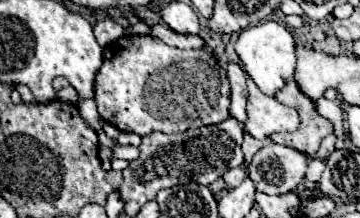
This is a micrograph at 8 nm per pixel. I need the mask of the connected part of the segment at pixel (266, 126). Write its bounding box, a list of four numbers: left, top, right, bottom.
[244,78,300,140]

